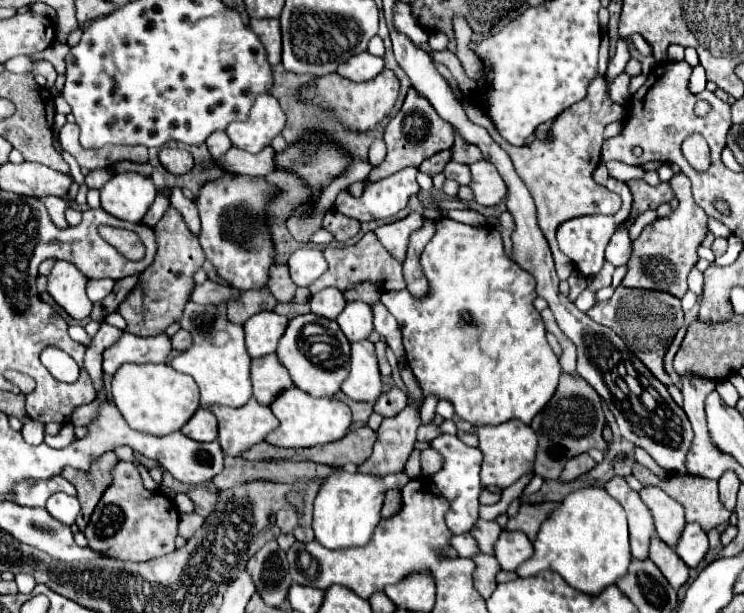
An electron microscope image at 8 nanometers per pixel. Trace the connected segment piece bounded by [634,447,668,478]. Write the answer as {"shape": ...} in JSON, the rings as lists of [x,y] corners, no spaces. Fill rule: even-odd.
{"shape":[[[636,447],[634,451],[634,456],[636,461],[645,466],[646,468],[649,468],[653,473],[657,474],[660,478],[664,478],[667,476],[668,472],[666,470],[663,470],[659,465],[656,464],[656,462],[643,450],[642,448]]]}

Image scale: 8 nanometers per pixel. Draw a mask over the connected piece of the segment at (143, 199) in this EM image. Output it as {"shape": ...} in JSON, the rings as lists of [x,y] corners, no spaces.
{"shape":[[[137,172],[115,174],[99,192],[101,208],[127,222],[141,222],[157,196],[153,180]]]}

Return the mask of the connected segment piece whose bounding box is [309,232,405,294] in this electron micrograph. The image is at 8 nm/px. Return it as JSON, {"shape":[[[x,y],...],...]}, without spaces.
{"shape":[[[367,232],[357,244],[353,246],[345,246],[345,248],[325,248],[323,250],[323,256],[329,264],[327,272],[317,278],[311,286],[309,286],[309,292],[315,294],[323,288],[329,288],[329,286],[335,286],[339,288],[341,292],[343,290],[349,290],[353,288],[355,284],[361,284],[365,280],[373,282],[379,290],[403,290],[405,288],[405,280],[403,280],[403,272],[401,272],[401,264],[381,246],[381,242],[377,240],[375,232]]]}

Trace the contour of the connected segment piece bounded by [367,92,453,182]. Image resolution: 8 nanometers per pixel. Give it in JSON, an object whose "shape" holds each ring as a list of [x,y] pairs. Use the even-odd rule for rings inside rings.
{"shape":[[[409,92],[405,96],[405,102],[401,106],[401,110],[391,118],[391,122],[387,124],[385,128],[385,144],[387,144],[387,156],[385,160],[375,166],[371,170],[371,174],[367,176],[369,182],[375,182],[375,180],[381,180],[381,178],[387,178],[407,166],[415,166],[419,168],[419,164],[441,152],[441,150],[447,150],[453,146],[453,126],[449,122],[445,122],[435,110],[433,106],[429,104],[429,100],[417,96],[415,92]]]}

